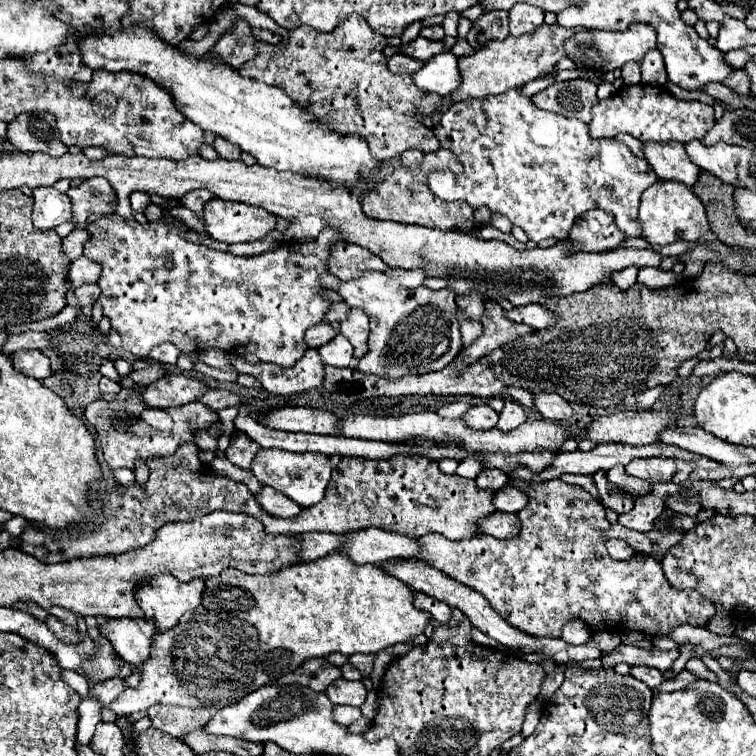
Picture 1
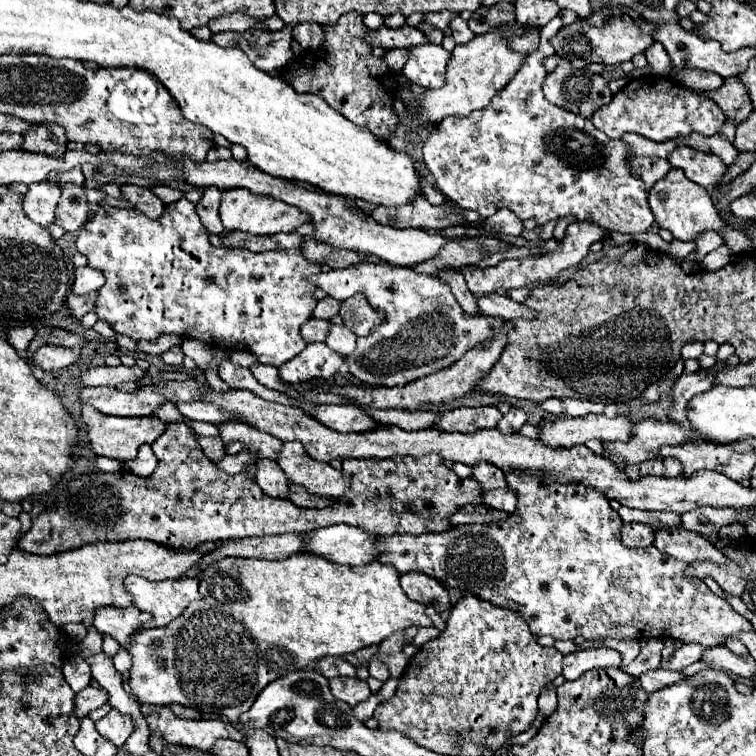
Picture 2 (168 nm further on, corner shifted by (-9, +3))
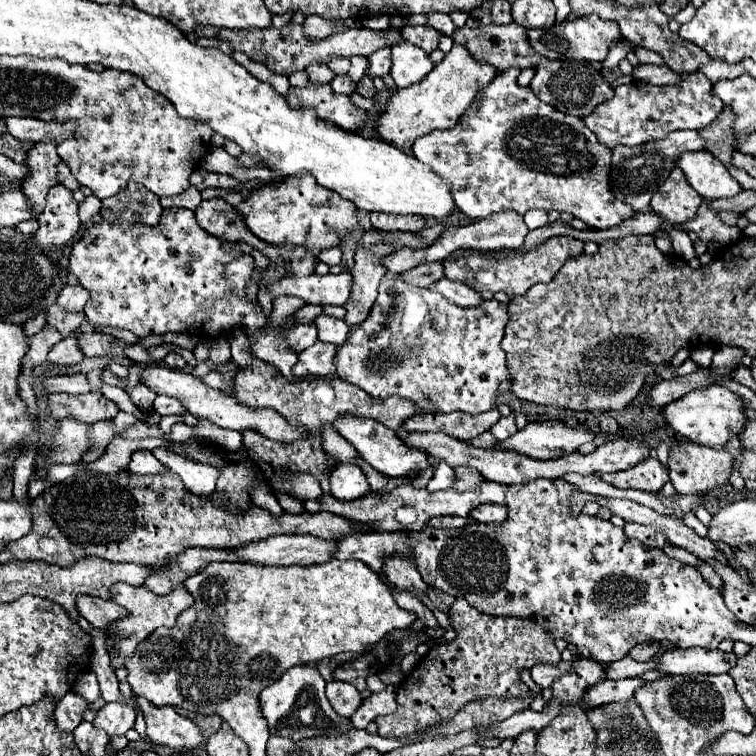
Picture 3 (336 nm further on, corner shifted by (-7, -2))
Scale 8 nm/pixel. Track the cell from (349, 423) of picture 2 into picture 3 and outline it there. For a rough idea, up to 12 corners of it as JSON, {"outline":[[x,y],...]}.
{"outline":[[354,415],[334,429],[388,477],[424,471],[428,455],[386,425]]}

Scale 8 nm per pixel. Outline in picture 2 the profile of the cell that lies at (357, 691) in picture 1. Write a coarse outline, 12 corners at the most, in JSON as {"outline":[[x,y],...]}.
{"outline":[[334,678],[330,692],[352,708],[370,696],[360,678]]}

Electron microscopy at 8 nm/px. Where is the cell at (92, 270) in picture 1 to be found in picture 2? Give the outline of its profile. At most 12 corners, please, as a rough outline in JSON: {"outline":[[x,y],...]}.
{"outline":[[90,266],[76,268],[72,292],[102,288],[104,274]]}

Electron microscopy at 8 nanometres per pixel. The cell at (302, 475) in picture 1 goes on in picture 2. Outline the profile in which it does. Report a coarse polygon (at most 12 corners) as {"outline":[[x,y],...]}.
{"outline":[[284,442],[278,466],[292,484],[340,498],[350,480]]}

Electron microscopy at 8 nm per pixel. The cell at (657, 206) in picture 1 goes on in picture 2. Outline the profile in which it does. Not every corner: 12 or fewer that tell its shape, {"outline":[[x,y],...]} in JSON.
{"outline":[[672,168],[648,192],[660,228],[676,240],[704,230],[732,252],[752,248],[742,230],[726,230],[708,190]]}

